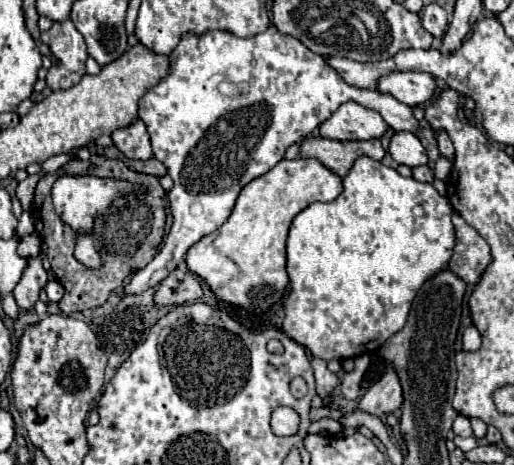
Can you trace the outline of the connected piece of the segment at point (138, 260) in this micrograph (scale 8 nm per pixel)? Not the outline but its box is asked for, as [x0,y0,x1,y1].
[30,157,166,313]

